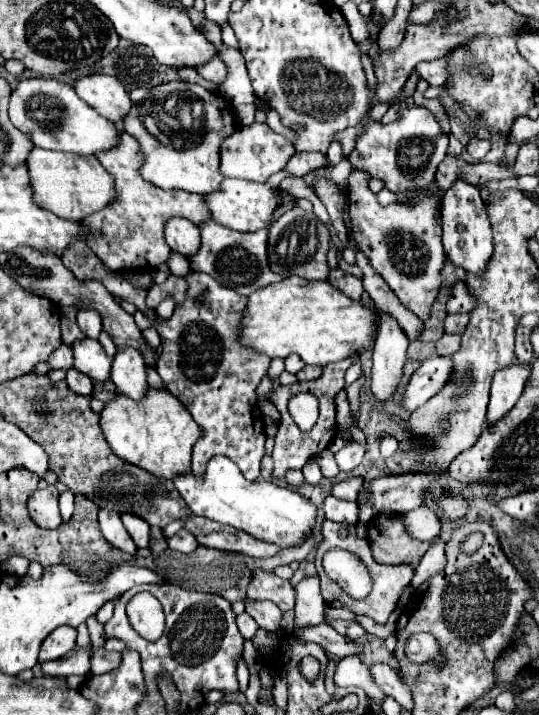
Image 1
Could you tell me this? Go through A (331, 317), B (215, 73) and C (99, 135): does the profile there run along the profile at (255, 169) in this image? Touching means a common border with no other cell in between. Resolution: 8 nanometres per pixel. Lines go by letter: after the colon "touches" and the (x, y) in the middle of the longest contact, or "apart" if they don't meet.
A: apart
B: apart
C: apart

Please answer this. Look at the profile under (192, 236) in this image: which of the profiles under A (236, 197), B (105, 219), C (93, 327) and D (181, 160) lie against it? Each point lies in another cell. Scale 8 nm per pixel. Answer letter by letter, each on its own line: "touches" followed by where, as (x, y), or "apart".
A: apart
B: touches (168, 221)
C: apart
D: apart

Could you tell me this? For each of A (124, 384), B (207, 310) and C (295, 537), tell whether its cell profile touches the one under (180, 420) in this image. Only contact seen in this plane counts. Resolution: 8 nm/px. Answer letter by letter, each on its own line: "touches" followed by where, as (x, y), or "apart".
A: touches (134, 399)
B: touches (193, 421)
C: touches (181, 474)

